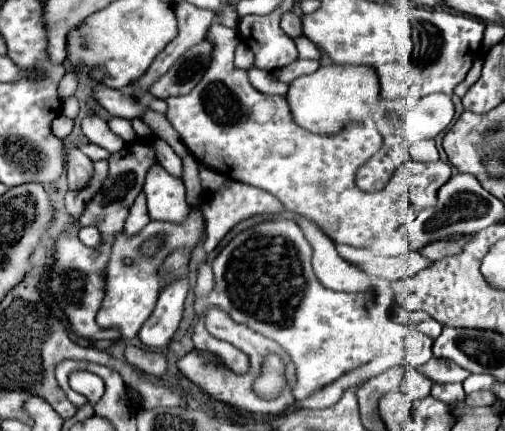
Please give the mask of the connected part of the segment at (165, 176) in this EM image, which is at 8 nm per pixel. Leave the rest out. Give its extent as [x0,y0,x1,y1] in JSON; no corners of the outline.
[143,165,191,223]

